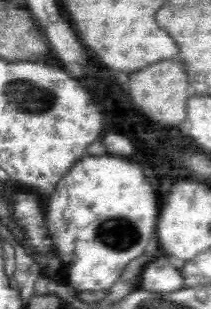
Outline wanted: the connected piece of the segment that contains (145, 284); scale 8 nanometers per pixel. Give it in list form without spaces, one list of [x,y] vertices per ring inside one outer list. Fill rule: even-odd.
[[[159,253],[159,259],[153,259],[146,264],[138,277],[139,289],[157,292],[173,293],[183,288],[184,277],[168,260],[168,257]]]

